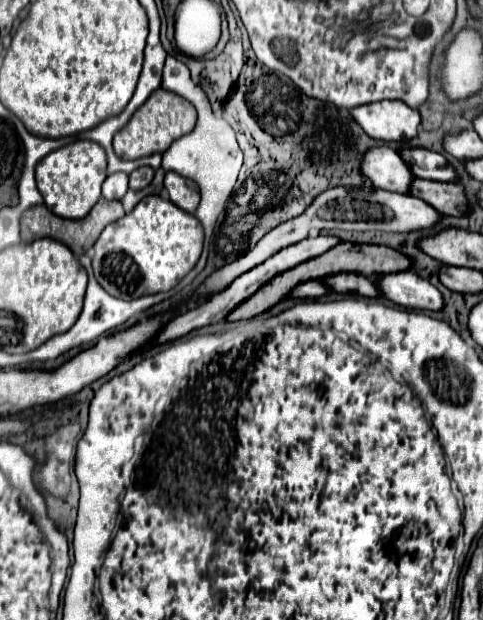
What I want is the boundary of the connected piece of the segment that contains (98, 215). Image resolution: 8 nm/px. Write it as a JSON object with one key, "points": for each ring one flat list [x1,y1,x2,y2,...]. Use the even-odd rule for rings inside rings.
{"points":[[99,199,97,205,91,209,91,213,89,213,85,219,79,219,79,221,61,219,61,217,53,215,45,205,37,205,37,207,27,209,27,211,23,213,23,217,21,217,21,239,23,239,25,243,31,243,31,241,35,241,35,239,51,237,51,239,61,241,63,245,67,245,67,247,79,257,79,255,87,253,87,251,95,245,95,241,99,239,101,231,103,231,109,223,121,219,123,215,125,215,123,205,121,205,119,201,107,201,107,199]]}

